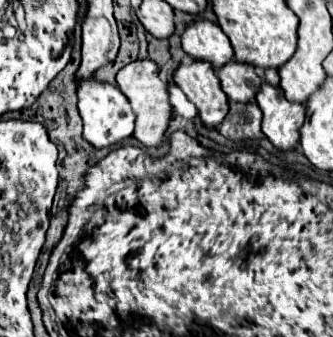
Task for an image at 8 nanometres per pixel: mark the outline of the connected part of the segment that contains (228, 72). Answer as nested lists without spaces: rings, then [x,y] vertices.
[[[230,61],[218,69],[218,79],[228,99],[236,103],[252,103],[262,87],[262,79],[256,75],[254,67],[238,61]]]

